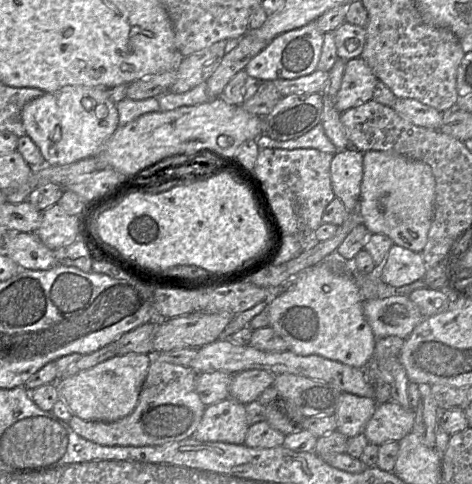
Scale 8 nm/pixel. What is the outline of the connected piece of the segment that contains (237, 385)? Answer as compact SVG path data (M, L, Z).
M247 370L234 374L229 386L229 398L247 405L257 401L261 393L272 386L275 376L265 370Z

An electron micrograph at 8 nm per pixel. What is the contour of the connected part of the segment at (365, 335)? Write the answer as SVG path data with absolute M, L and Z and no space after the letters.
M324 262L308 267L293 277L284 290L267 303L266 312L269 327L297 355L318 355L360 369L366 369L372 362L376 338L363 313L361 291L352 278L333 272Z

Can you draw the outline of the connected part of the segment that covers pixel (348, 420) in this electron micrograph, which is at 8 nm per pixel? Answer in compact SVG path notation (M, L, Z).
M342 393L335 411L337 431L348 438L362 433L364 426L373 416L377 402L372 398Z

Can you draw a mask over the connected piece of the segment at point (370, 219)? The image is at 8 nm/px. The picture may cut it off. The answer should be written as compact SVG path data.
M370 150L363 153L358 216L370 234L385 234L394 244L420 253L431 227L435 203L435 178L431 167L403 155Z

